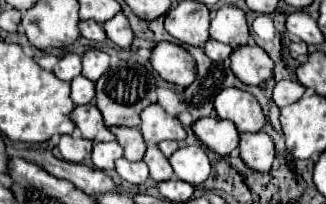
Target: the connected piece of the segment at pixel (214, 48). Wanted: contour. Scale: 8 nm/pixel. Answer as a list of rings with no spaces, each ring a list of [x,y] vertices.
[[[210,39],[210,41],[206,41],[204,51],[206,51],[206,55],[208,55],[212,61],[224,61],[224,59],[228,59],[228,55],[232,53],[232,47]]]

